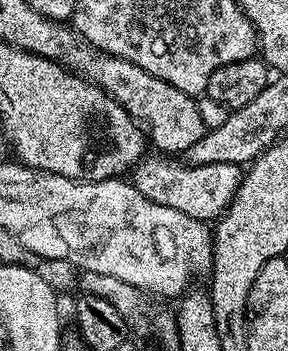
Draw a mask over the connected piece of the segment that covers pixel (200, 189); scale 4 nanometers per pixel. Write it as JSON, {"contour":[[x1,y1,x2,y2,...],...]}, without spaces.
{"contour":[[164,154,145,155,130,172,130,183,150,202,158,202,158,206,170,206,170,210,179,210,190,218,205,222,223,216,241,179,242,168,239,164,189,164,183,159,169,158]]}

